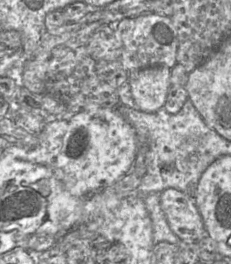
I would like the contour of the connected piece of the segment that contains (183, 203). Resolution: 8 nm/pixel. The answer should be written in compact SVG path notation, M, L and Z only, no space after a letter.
M168 188L160 193L160 201L171 230L180 240L197 243L206 235L202 217L191 195Z

